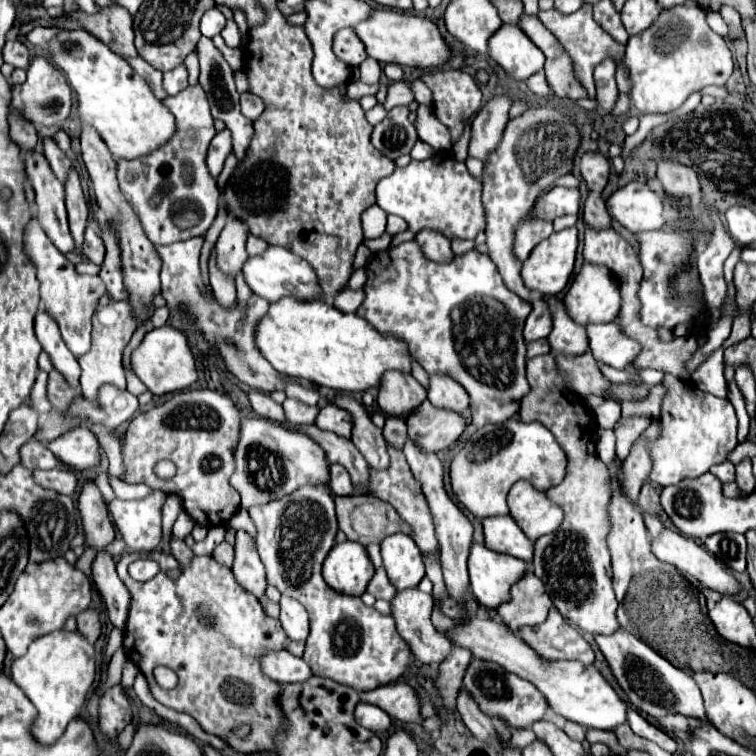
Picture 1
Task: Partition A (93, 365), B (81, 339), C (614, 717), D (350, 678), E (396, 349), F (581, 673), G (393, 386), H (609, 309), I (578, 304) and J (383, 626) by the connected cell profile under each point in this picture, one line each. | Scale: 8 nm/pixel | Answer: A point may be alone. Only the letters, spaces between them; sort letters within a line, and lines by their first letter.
A
B
C F
D J
E
G
H I

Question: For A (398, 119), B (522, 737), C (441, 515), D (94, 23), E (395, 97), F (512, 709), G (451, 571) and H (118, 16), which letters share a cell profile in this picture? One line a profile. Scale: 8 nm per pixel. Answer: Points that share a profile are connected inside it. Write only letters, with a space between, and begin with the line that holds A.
A
B
C G
D H
E
F

